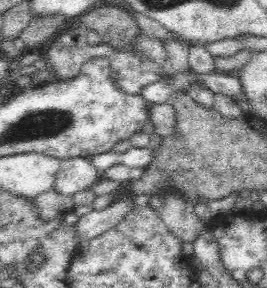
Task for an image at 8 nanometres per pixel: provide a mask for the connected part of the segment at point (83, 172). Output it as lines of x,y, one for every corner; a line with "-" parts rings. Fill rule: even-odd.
61,159
53,188
64,195
73,196
76,192
93,188
98,181
98,169
92,165
91,159

